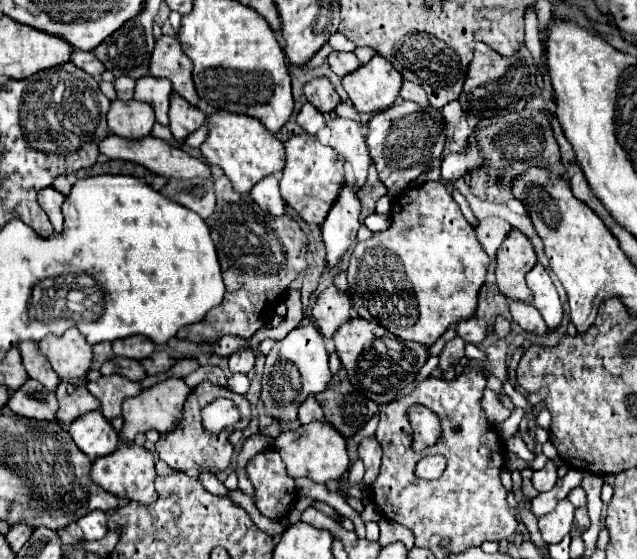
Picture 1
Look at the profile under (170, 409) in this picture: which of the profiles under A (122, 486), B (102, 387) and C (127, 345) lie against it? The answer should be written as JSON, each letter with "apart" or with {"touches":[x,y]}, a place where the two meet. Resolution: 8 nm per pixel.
{"A":{"touches":[126,442]},"B":{"touches":[128,398]},"C":"apart"}

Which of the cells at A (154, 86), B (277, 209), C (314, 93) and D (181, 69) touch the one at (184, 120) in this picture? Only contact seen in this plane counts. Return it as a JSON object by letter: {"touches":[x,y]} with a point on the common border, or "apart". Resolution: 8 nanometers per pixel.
{"A":{"touches":[169,108]},"B":"apart","C":"apart","D":{"touches":[185,99]}}

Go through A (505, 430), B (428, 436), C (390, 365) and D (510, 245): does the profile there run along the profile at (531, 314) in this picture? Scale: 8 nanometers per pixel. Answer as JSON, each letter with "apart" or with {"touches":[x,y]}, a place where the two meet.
{"A":"apart","B":"apart","C":"apart","D":{"touches":[520,300]}}

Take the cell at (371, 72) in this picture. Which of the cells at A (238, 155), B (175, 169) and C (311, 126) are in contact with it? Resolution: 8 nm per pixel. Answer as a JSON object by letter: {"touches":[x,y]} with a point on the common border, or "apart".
{"A":"apart","B":"apart","C":"apart"}

